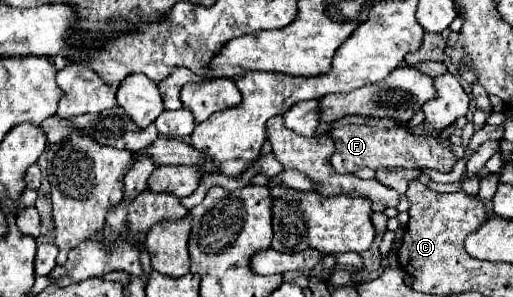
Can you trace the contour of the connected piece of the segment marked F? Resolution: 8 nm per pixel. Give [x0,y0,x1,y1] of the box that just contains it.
[331,125,455,173]

